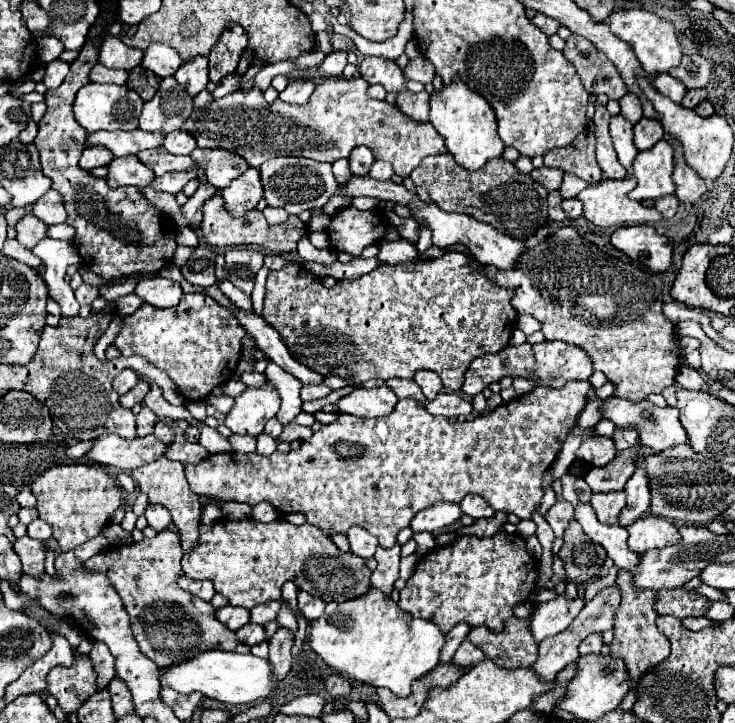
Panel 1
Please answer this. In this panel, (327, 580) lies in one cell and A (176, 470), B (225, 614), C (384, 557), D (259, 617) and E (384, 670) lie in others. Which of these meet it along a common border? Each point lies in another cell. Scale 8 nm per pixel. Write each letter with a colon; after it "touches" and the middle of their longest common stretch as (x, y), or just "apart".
A: touches (197, 541)
B: touches (239, 605)
C: touches (370, 578)
D: touches (265, 603)
E: touches (349, 599)

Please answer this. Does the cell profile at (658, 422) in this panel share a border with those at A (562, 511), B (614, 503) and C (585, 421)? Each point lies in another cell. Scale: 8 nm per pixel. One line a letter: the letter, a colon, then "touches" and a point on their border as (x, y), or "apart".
A: apart
B: apart
C: touches (599, 409)

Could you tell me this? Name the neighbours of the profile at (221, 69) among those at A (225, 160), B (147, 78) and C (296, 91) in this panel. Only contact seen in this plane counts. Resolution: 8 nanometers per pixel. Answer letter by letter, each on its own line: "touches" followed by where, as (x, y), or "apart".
A: apart
B: apart
C: apart

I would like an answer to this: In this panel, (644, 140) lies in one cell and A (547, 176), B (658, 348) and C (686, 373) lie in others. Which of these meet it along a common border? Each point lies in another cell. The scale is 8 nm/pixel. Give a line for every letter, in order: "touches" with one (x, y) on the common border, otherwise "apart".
A: apart
B: apart
C: apart

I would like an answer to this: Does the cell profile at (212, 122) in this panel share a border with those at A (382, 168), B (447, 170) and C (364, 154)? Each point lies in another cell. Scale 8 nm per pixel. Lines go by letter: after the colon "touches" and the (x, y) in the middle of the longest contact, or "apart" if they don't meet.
A: touches (388, 162)
B: touches (423, 158)
C: touches (365, 147)

